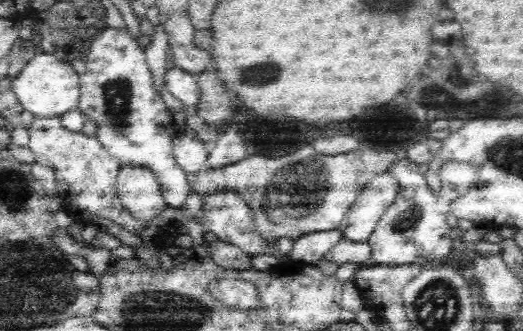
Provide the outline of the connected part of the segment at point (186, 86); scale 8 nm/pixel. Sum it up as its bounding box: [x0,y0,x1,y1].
[165,67,201,110]

